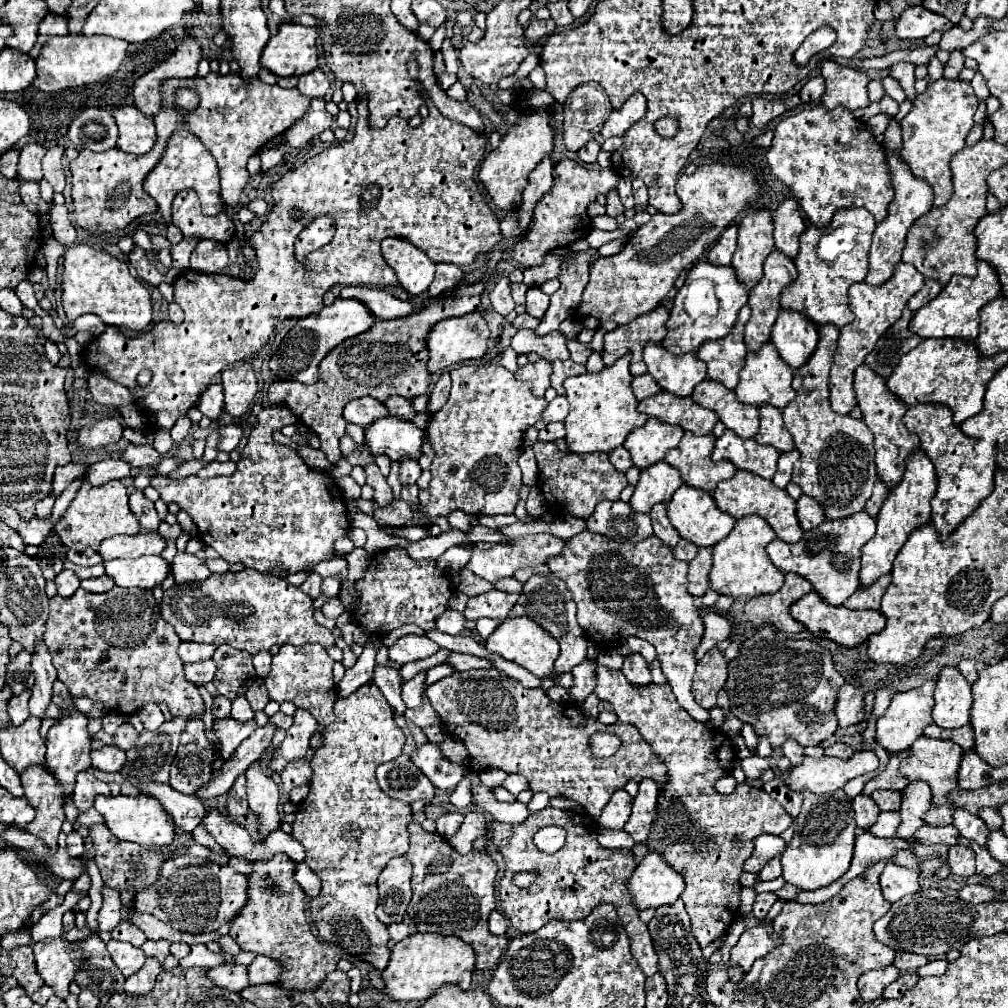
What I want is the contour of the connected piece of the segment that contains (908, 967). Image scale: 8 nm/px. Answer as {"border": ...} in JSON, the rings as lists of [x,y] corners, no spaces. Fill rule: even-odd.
{"border":[[[901,952],[895,956],[895,966],[901,972],[915,972],[919,966],[925,966],[929,960],[925,956],[917,956],[917,954],[909,954],[909,952]]]}

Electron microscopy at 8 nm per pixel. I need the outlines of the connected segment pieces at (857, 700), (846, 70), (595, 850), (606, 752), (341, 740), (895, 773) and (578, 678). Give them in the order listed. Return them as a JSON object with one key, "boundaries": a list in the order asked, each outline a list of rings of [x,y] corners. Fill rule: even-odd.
{"boundaries":[[[[843,684],[837,694],[835,714],[837,714],[839,728],[859,724],[863,720],[863,690],[851,684]]],[[[825,60],[821,64],[821,76],[825,78],[827,90],[823,94],[823,104],[833,110],[837,106],[845,106],[847,110],[867,108],[867,84],[869,76],[861,70],[853,70],[849,66],[841,66],[833,60]]],[[[547,806],[545,810],[531,814],[531,818],[527,818],[519,826],[497,824],[497,822],[491,824],[489,838],[505,858],[505,876],[499,882],[499,898],[501,898],[503,914],[515,930],[527,934],[527,932],[537,932],[549,920],[583,920],[597,904],[609,902],[617,908],[617,914],[623,926],[627,928],[633,958],[637,960],[641,970],[647,976],[659,972],[659,962],[647,924],[641,922],[639,910],[633,904],[633,896],[627,888],[627,882],[637,866],[635,856],[633,852],[625,854],[625,852],[601,848],[597,842],[597,832],[593,828],[591,816],[575,810],[557,810]],[[549,824],[561,826],[567,832],[565,846],[555,854],[543,854],[533,844],[535,832]],[[519,872],[535,872],[537,880],[527,888],[519,888],[513,884],[513,876]]],[[[595,732],[591,736],[591,750],[593,750],[593,756],[599,756],[599,758],[605,758],[605,756],[613,756],[621,746],[621,740],[611,734],[611,732]]],[[[369,682],[361,686],[357,692],[353,692],[347,698],[337,698],[335,702],[335,722],[325,728],[323,732],[323,744],[315,750],[311,758],[313,778],[311,778],[311,790],[309,796],[299,804],[293,826],[293,838],[305,846],[307,858],[305,864],[321,878],[323,888],[317,898],[309,902],[309,918],[315,922],[319,936],[323,942],[339,946],[351,956],[357,956],[359,960],[375,966],[377,970],[385,970],[391,958],[391,950],[387,946],[389,932],[383,922],[375,916],[377,908],[377,878],[383,872],[385,864],[395,858],[403,856],[409,846],[409,832],[407,824],[411,818],[411,806],[407,802],[399,802],[389,798],[381,788],[377,786],[375,768],[381,762],[393,760],[401,754],[401,748],[405,744],[405,734],[401,728],[393,722],[393,708],[381,694],[381,690],[375,686],[375,682]]],[[[901,752],[901,754],[891,756],[889,762],[887,762],[887,768],[885,768],[877,778],[873,778],[873,780],[869,780],[869,782],[865,784],[863,794],[865,794],[865,796],[871,796],[875,790],[899,790],[899,792],[901,792],[901,790],[909,784],[907,778],[903,778],[903,776],[899,774],[899,762],[901,762],[905,756],[907,756],[907,752]]],[[[585,660],[579,666],[575,666],[571,670],[573,674],[573,686],[569,690],[573,702],[583,704],[585,698],[593,692],[595,688],[595,662],[593,660]]]]}

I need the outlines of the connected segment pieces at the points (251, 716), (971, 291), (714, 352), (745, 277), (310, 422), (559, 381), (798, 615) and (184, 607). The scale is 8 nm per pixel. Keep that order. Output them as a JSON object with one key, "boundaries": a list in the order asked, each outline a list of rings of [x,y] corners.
{"boundaries":[[[[243,696],[233,700],[231,716],[233,716],[233,720],[237,720],[237,722],[251,722],[251,720],[255,720],[255,712],[251,710],[249,702],[247,702]]],[[[979,262],[979,274],[975,278],[953,276],[935,300],[919,308],[911,318],[909,330],[919,338],[961,338],[973,342],[979,334],[979,310],[999,294],[1001,284],[997,272],[987,262]]],[[[743,306],[739,310],[733,334],[721,338],[721,342],[705,342],[701,350],[697,350],[697,358],[707,364],[709,380],[721,382],[725,388],[733,390],[739,382],[739,372],[745,364],[747,348],[743,342],[743,328],[751,316],[751,308]]],[[[749,210],[745,218],[739,224],[739,236],[737,236],[737,250],[733,254],[731,266],[737,272],[737,280],[745,284],[747,290],[751,290],[761,278],[763,278],[763,264],[767,256],[773,250],[773,222],[767,210]]],[[[483,282],[461,284],[455,288],[455,294],[439,300],[433,306],[425,306],[419,314],[413,314],[403,320],[401,318],[389,322],[377,320],[367,332],[341,342],[341,346],[333,348],[323,358],[319,366],[317,384],[305,386],[297,382],[277,380],[269,388],[269,402],[289,406],[293,414],[321,438],[321,450],[327,454],[327,460],[335,464],[337,460],[341,460],[339,440],[341,436],[345,436],[345,426],[347,426],[345,418],[341,416],[343,406],[355,396],[357,398],[371,396],[379,402],[385,402],[389,396],[415,398],[419,394],[425,394],[431,384],[431,376],[427,372],[429,352],[425,350],[425,334],[429,334],[429,326],[449,316],[463,316],[475,312],[481,302],[481,292],[483,292]]],[[[553,360],[553,372],[551,372],[551,386],[557,390],[557,394],[565,394],[563,380],[569,376],[585,374],[585,366],[575,364],[573,360]]],[[[807,594],[805,598],[797,600],[789,614],[801,622],[809,632],[813,632],[817,638],[827,638],[839,646],[859,646],[863,644],[871,634],[879,632],[885,628],[885,616],[879,614],[877,610],[849,610],[845,606],[825,606],[825,602],[821,602],[821,598],[817,598],[817,594]]],[[[251,568],[211,574],[203,582],[173,584],[163,592],[159,608],[161,618],[175,628],[183,642],[205,642],[213,646],[229,644],[231,648],[247,650],[249,654],[269,650],[275,644],[303,646],[315,642],[323,648],[335,644],[331,630],[315,622],[313,600],[301,592],[301,588],[291,586],[285,578],[261,574]]]]}

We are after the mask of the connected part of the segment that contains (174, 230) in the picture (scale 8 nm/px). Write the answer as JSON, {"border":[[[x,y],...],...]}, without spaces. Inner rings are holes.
{"border":[[[181,128],[171,134],[161,160],[143,180],[143,190],[147,194],[151,194],[153,200],[159,204],[159,212],[163,214],[167,228],[169,228],[167,238],[173,244],[183,240],[181,230],[171,222],[171,204],[173,204],[173,198],[181,190],[195,190],[197,192],[197,196],[201,200],[201,212],[205,216],[215,216],[221,210],[225,210],[225,204],[221,202],[221,194],[219,194],[219,170],[217,170],[215,158],[207,152],[207,148],[201,144],[201,140],[193,132],[189,132],[187,128]]]}

